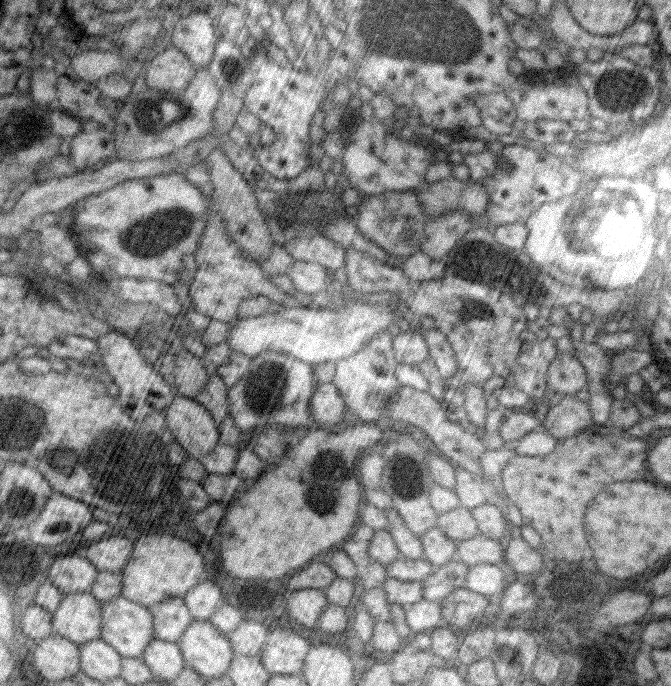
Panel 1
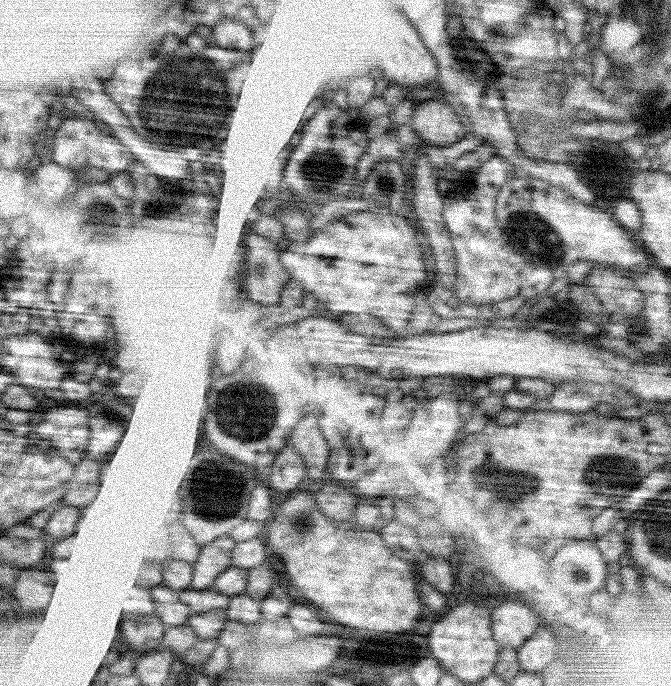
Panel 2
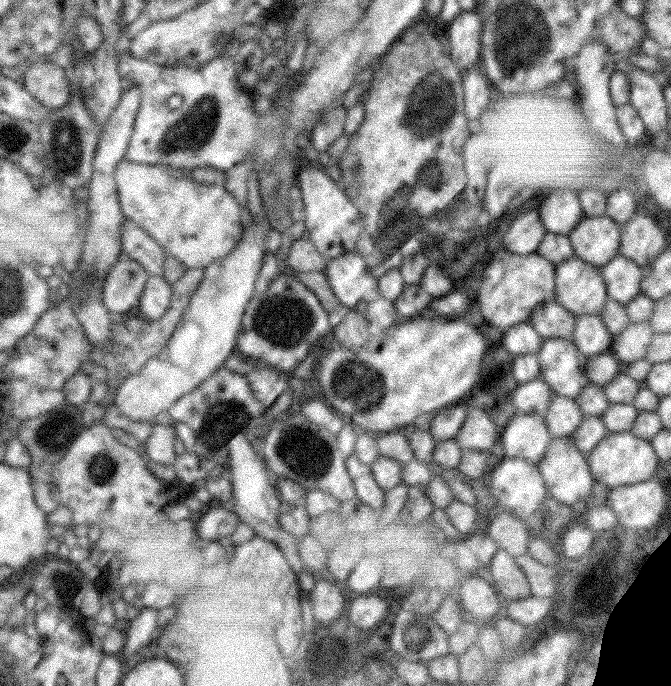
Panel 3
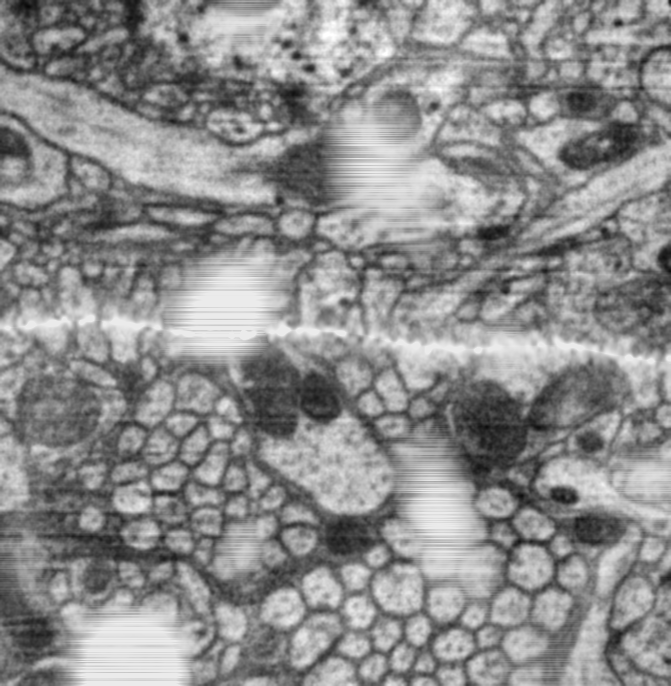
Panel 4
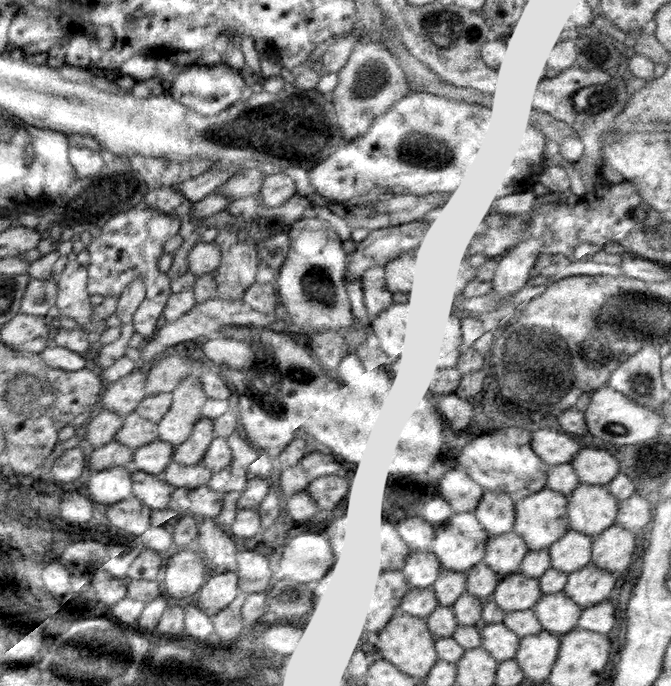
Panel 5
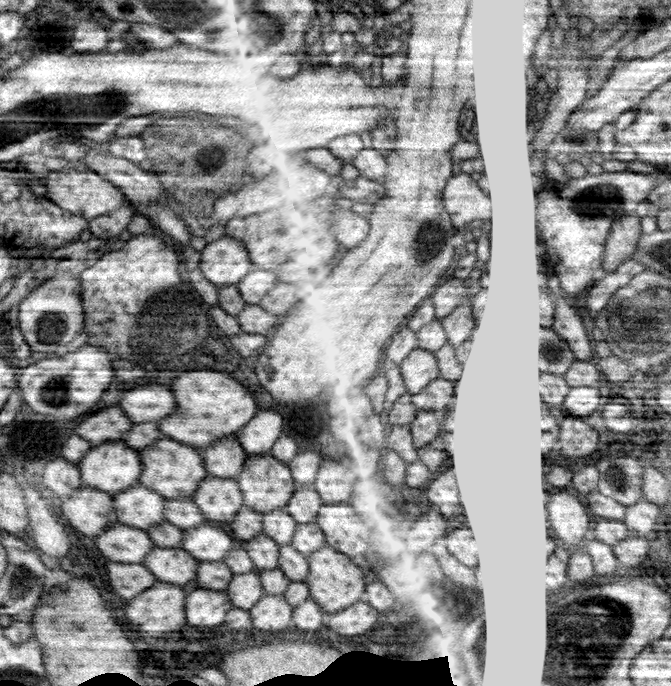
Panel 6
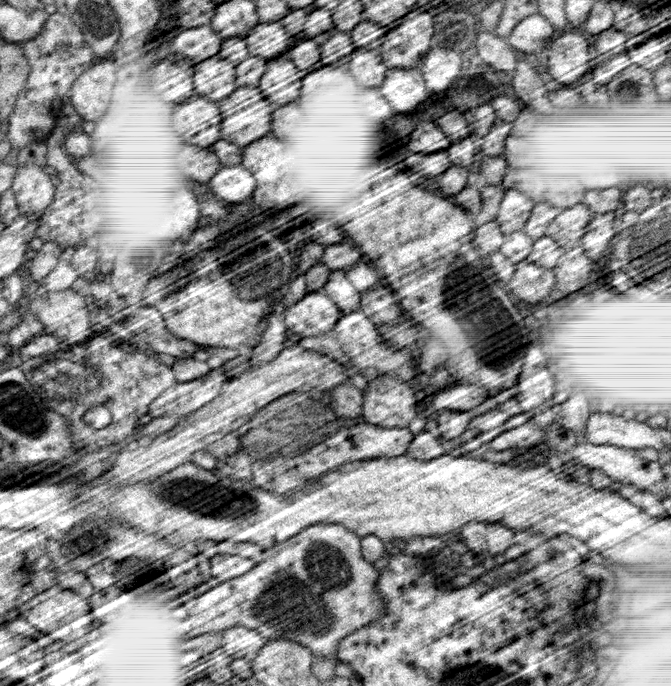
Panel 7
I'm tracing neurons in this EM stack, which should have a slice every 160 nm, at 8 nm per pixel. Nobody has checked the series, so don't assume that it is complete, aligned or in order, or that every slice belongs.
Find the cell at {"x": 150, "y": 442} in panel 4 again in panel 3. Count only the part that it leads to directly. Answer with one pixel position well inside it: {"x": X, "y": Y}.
{"x": 329, "y": 528}

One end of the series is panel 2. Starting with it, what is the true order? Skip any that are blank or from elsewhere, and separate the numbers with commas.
2, 3, 1, 5, 4, 7, 6

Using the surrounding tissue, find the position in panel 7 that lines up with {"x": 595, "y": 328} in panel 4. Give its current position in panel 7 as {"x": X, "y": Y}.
{"x": 117, "y": 355}

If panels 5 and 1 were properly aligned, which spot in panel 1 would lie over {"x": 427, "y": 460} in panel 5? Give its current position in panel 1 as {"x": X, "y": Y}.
{"x": 237, "y": 557}

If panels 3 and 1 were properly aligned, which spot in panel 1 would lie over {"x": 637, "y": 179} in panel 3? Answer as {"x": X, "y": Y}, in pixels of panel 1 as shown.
{"x": 5, "y": 634}

